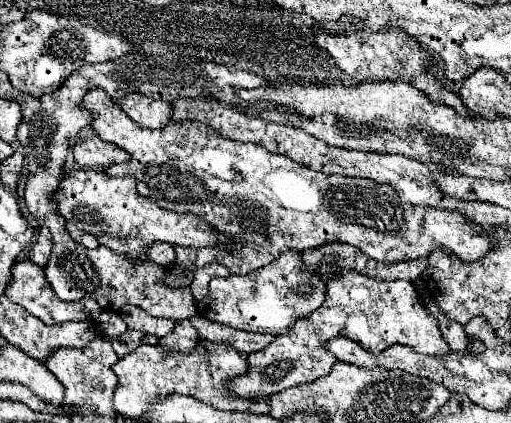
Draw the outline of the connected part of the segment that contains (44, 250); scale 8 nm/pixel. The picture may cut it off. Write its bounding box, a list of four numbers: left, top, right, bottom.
[29,227,51,267]

